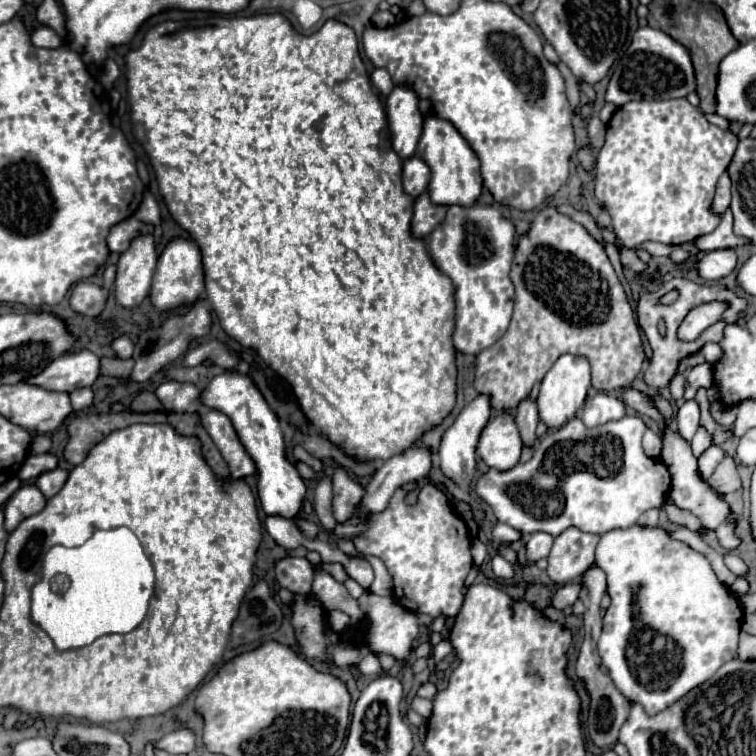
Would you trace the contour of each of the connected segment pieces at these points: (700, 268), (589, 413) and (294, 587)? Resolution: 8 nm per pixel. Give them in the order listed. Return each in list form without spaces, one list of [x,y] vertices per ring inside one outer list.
[[[715,250],[703,256],[697,264],[697,272],[705,280],[719,280],[723,276],[729,276],[737,266],[737,254],[735,250]]]
[[[597,392],[593,398],[585,402],[581,420],[587,428],[595,428],[611,420],[619,420],[623,416],[625,416],[625,404],[619,398],[609,396],[605,392]]]
[[[283,558],[275,566],[277,582],[281,588],[287,588],[295,594],[307,596],[311,594],[311,582],[313,582],[313,566],[307,562],[307,558]]]

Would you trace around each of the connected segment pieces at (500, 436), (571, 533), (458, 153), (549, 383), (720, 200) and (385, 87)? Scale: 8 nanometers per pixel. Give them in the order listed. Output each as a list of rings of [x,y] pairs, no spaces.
[[[503,412],[487,422],[479,436],[477,456],[495,470],[511,470],[519,462],[521,438],[513,414]]]
[[[567,528],[553,542],[547,556],[547,574],[555,584],[567,584],[581,576],[595,562],[595,548],[599,544],[597,534],[581,532],[579,528]]]
[[[427,118],[423,126],[421,140],[417,144],[417,158],[423,158],[431,166],[431,186],[427,186],[433,204],[441,206],[475,206],[483,190],[483,178],[479,174],[479,160],[467,140],[457,132],[457,128],[441,118]]]
[[[565,354],[561,356],[551,370],[545,374],[541,388],[539,388],[539,396],[537,396],[537,408],[539,408],[539,418],[541,422],[547,424],[547,428],[559,428],[563,426],[567,420],[571,420],[577,410],[583,406],[585,398],[587,398],[587,390],[591,386],[591,370],[589,370],[589,362],[583,356],[571,356]]]
[[[725,172],[725,174],[719,178],[719,184],[717,184],[715,202],[713,202],[713,212],[723,214],[725,208],[729,206],[729,202],[731,202],[731,178],[729,178],[729,174]]]
[[[375,68],[371,72],[371,84],[379,90],[381,96],[389,96],[391,90],[393,90],[393,82],[391,82],[391,76],[387,74],[385,68]]]

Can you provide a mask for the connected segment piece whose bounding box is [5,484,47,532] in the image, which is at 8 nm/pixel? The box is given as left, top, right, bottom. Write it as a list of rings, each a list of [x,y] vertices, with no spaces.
[[[23,484],[5,504],[5,530],[11,532],[19,522],[37,514],[45,506],[45,498],[35,484]]]

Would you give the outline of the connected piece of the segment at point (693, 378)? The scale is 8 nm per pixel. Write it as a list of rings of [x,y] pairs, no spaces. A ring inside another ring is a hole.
[[[703,362],[703,364],[697,364],[697,366],[689,368],[687,386],[695,388],[695,392],[699,388],[709,388],[711,384],[713,384],[713,368],[711,368],[711,364]]]

